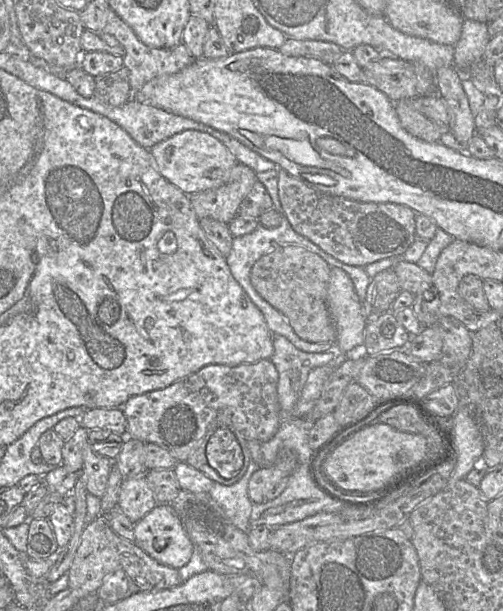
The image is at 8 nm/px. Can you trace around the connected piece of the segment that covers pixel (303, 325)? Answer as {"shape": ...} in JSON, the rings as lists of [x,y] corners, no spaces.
{"shape":[[[289,245],[262,256],[251,269],[251,284],[258,294],[281,312],[294,332],[310,343],[336,343],[336,329],[327,306],[331,267],[304,247]]]}

